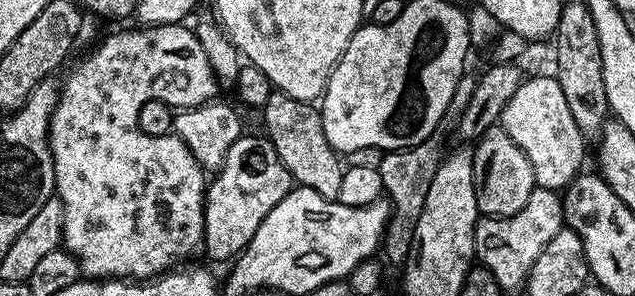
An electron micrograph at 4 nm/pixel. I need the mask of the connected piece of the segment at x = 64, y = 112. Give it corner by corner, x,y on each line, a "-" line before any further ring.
186,24
148,25
134,27
124,33
111,33
88,57
83,57
71,69
67,78
62,78
59,91
59,102
51,116
48,139
51,141
53,155
53,171
55,172
54,196
63,204
63,240
62,248
77,259
80,274
87,279
154,279
160,273
168,272
172,267
186,262
195,252
203,249
203,232
205,231
205,207
207,206
208,174
193,159
193,151
185,147
185,143
174,132
165,135
145,135
137,123
137,115
141,115
141,107
150,101
163,101
179,109
192,109
212,100
221,86
215,80
213,67
209,67
209,59
205,59
205,50
197,39
194,28

